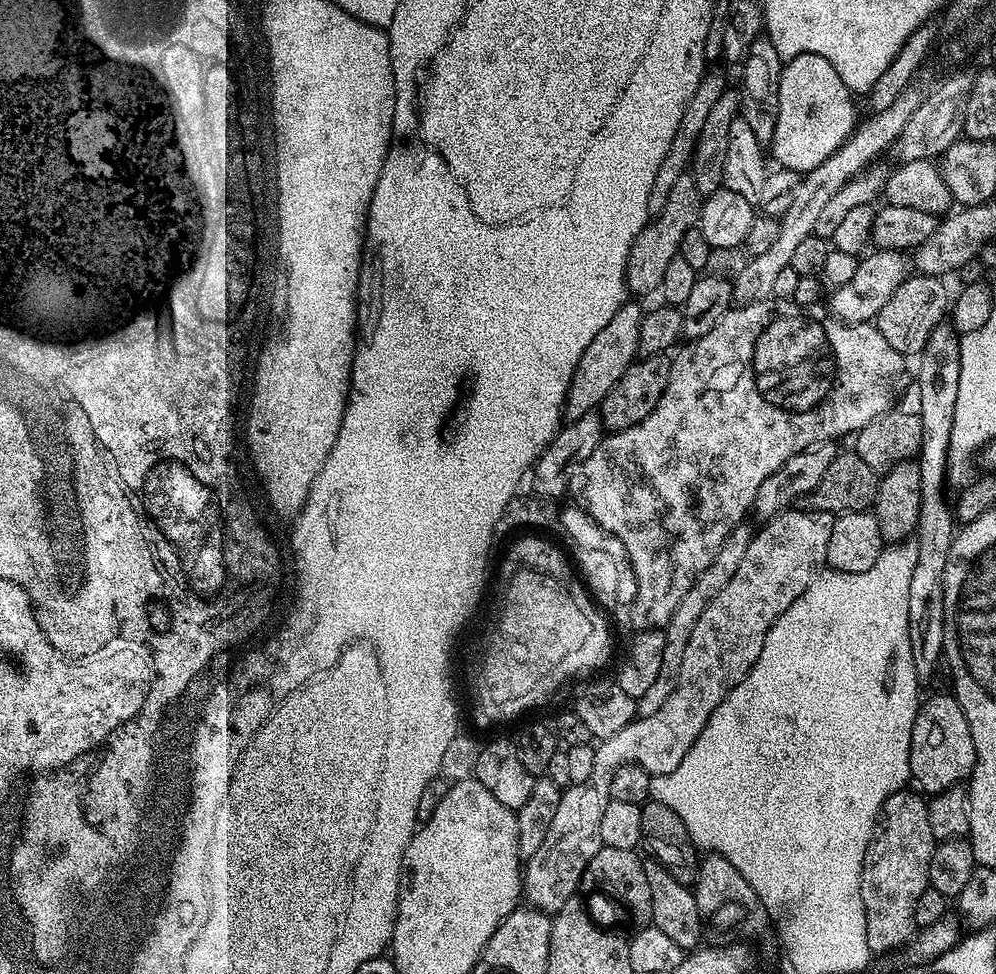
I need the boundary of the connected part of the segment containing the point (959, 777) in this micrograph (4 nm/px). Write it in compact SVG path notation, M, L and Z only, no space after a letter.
M955 695L932 696L925 699L916 710L912 741L910 742L911 779L920 783L919 791L924 794L944 792L967 781L976 765L974 738L970 738L970 726L966 714L962 714Z

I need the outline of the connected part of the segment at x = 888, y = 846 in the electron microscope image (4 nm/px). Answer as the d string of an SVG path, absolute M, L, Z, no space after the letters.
M908 791L888 793L864 855L860 889L866 910L866 942L872 954L903 949L916 936L914 906L918 906L922 890L930 887L930 858L938 841L930 830L925 797Z

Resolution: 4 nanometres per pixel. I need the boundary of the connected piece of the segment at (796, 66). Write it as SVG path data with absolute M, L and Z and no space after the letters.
M798 54L783 65L776 97L778 126L774 126L770 156L782 168L803 174L822 166L838 146L848 141L858 123L852 105L854 94L838 78L838 70L818 54Z

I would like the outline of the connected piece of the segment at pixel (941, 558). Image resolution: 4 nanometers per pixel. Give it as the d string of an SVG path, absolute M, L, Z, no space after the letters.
M941 322L930 334L924 347L928 356L928 368L920 372L920 408L922 442L918 453L920 466L920 517L916 523L914 539L918 546L918 562L914 562L914 574L910 574L910 654L914 654L916 679L927 682L936 672L936 663L941 663L944 654L944 575L946 558L954 535L954 512L950 500L944 497L944 484L948 480L948 451L950 450L950 426L954 422L954 402L958 400L958 370L960 369L960 336L951 323Z

